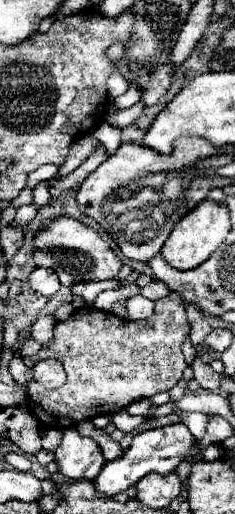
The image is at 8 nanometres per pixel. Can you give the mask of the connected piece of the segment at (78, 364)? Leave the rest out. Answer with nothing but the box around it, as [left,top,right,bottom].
[24,291,212,429]

